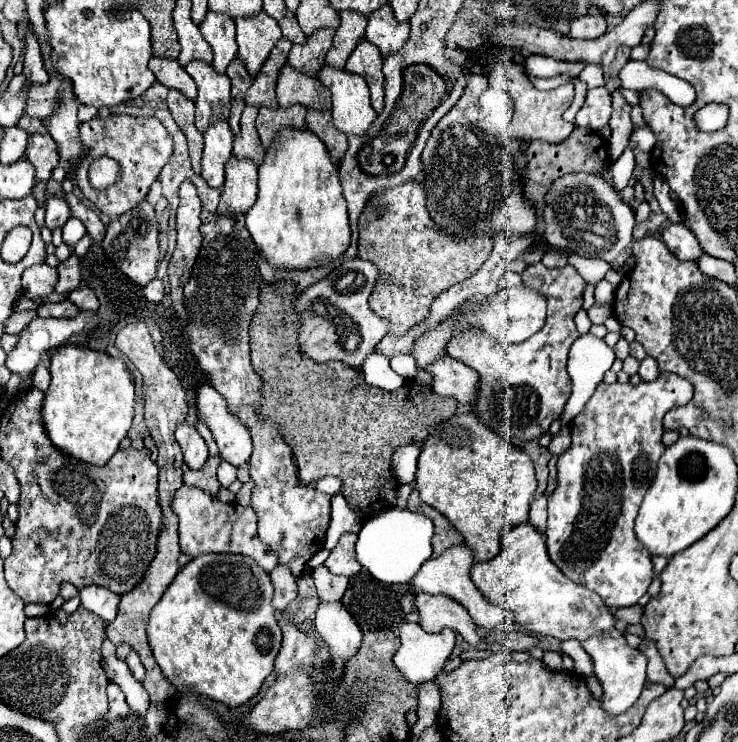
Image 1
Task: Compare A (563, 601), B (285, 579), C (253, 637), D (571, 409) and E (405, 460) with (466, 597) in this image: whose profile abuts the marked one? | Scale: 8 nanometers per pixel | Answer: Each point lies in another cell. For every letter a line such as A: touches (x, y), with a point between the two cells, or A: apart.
A: touches (484, 596)
B: apart
C: apart
D: apart
E: apart

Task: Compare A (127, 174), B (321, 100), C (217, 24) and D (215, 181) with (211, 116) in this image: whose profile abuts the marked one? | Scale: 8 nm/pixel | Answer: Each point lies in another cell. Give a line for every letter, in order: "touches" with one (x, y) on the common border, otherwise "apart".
A: apart
B: apart
C: touches (216, 70)
D: touches (214, 123)

